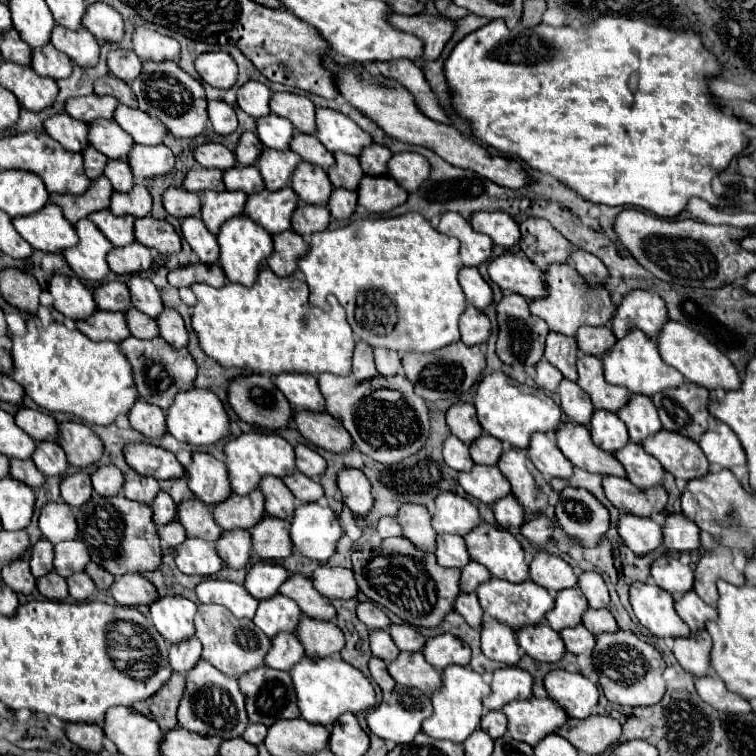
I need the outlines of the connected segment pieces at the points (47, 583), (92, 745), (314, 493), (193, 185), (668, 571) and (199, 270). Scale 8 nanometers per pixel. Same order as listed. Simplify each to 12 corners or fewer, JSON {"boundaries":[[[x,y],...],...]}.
{"boundaries":[[[55,572],[39,578],[37,588],[47,600],[69,598],[65,578]],[[67,724],[67,738],[87,752],[101,752],[97,724]],[[301,472],[285,476],[297,504],[319,502],[321,484]],[[191,170],[185,190],[223,192],[223,172]],[[677,556],[655,558],[651,580],[681,598],[693,590],[693,572]],[[193,264],[169,272],[175,288],[209,284],[225,286],[221,266]]]}

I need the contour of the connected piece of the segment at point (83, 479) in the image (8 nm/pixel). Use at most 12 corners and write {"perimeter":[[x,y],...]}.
{"perimeter":[[87,472],[61,482],[61,496],[73,508],[89,502],[93,486]]}

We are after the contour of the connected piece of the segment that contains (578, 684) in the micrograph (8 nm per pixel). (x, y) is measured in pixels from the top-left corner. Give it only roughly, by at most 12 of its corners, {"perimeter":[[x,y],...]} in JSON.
{"perimeter":[[579,672],[545,676],[549,698],[569,716],[589,718],[599,688]]}

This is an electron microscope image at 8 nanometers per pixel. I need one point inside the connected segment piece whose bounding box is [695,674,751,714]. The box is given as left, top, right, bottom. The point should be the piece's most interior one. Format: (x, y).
(711, 689)

